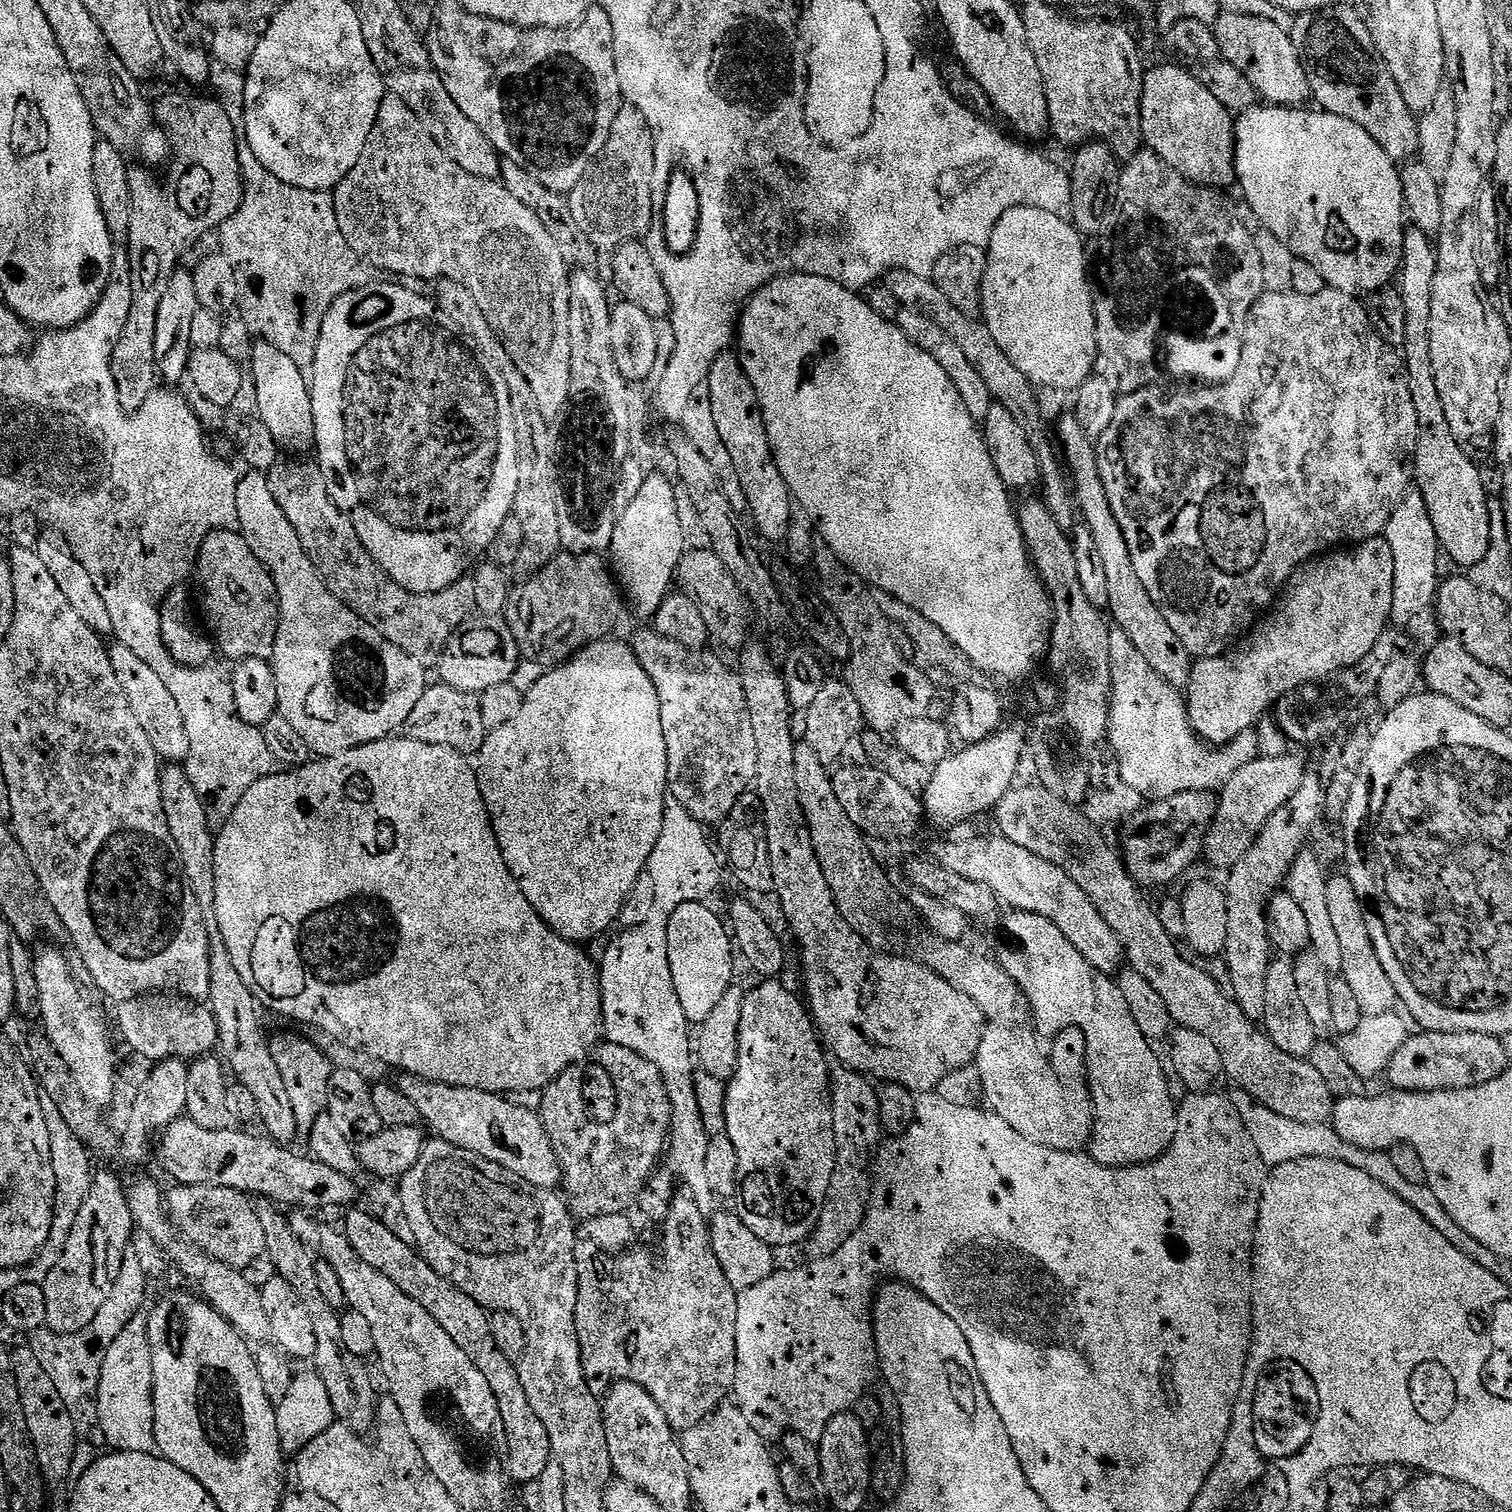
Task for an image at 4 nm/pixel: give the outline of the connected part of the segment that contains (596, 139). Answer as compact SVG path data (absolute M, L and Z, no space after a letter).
M601 18L601 20L596 20L593 24L590 22L585 23L583 26L573 27L571 30L558 30L558 29L548 29L548 28L519 28L514 25L507 25L504 28L486 28L486 60L506 60L506 116L504 116L504 126L496 126L496 120L492 120L494 122L494 126L482 126L482 124L478 125L478 122L474 122L474 126L478 128L482 132L482 134L486 134L486 138L488 141L493 144L500 153L501 157L505 161L510 163L516 163L518 166L522 168L522 170L526 170L527 174L530 174L530 177L536 179L538 183L542 186L549 189L549 191L553 193L563 193L569 194L574 190L576 186L578 186L578 182L582 181L583 175L586 174L587 168L584 167L584 164L590 166L591 163L595 162L595 158L599 155L600 151L606 146L607 139L610 138L611 134L611 124L614 122L615 114L619 111L622 105L622 93L620 90L620 79L616 74L616 63L614 62L614 54L612 53L612 38L611 38L611 30L612 30L612 22L607 18Z

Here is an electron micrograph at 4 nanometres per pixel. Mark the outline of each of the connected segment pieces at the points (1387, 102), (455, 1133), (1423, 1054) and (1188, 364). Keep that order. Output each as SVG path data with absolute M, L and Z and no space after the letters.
M1341 3L1339 8L1333 9L1329 14L1299 13L1293 19L1295 22L1292 28L1290 27L1289 36L1304 64L1311 84L1313 101L1319 103L1317 105L1321 111L1332 113L1336 117L1344 117L1362 127L1386 150L1388 157L1402 162L1402 159L1410 158L1420 152L1419 130L1414 126L1415 113L1406 106L1392 74L1376 55L1372 36L1365 30L1365 22L1359 18L1360 10L1353 3L1343 4Z
M419 1078L413 1084L405 1087L404 1093L413 1102L421 1121L425 1121L439 1139L502 1166L509 1175L533 1189L550 1190L561 1181L560 1165L535 1109L514 1104L499 1093L476 1088L452 1087Z
M1425 1032L1420 1036L1409 1035L1404 1045L1392 1056L1386 1071L1386 1079L1397 1092L1445 1092L1460 1088L1482 1086L1491 1080L1497 1080L1510 1067L1505 1041L1498 1036L1474 1034L1473 1032Z
M1249 316L1234 318L1230 328L1222 330L1220 336L1208 336L1208 340L1186 340L1180 336L1162 336L1162 352L1158 358L1158 368L1162 374L1162 382L1167 382L1172 376L1178 377L1181 382L1197 380L1200 386L1219 386L1231 381L1239 372L1242 357L1246 352L1244 344L1244 331L1250 326Z

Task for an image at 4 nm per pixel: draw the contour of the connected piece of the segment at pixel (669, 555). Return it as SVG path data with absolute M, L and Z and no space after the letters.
M660 471L646 475L615 524L608 549L611 571L630 612L636 619L644 619L644 622L653 619L660 611L664 596L670 592L674 572L677 573L686 552L678 496L672 483L671 477Z

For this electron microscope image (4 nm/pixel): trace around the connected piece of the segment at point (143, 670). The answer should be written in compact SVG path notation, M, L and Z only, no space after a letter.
M116 646L111 649L110 655L112 668L126 694L130 710L134 714L134 718L138 718L138 726L142 726L146 738L150 738L150 746L154 746L161 761L180 762L188 751L185 747L185 732L179 731L179 724L182 721L178 715L178 709L172 701L172 692L167 689L162 678L158 678L158 674L154 674L154 670L150 670L150 666L146 666L138 658L134 658L134 654L130 650Z

